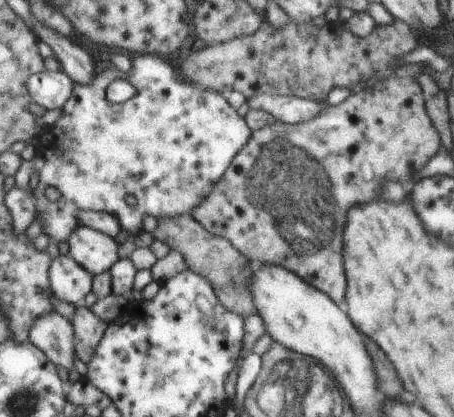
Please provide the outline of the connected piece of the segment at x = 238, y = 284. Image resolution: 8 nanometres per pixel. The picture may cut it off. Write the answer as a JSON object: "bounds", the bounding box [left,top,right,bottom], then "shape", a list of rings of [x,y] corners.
{"bounds":[151,214,257,317],"shape":[[[190,214],[176,216],[172,219],[158,219],[156,229],[151,235],[154,239],[166,244],[172,251],[177,251],[187,269],[208,280],[214,291],[220,292],[220,301],[224,302],[229,310],[242,317],[257,315],[248,292],[253,274],[249,262],[225,239],[209,234],[191,218]]]}

